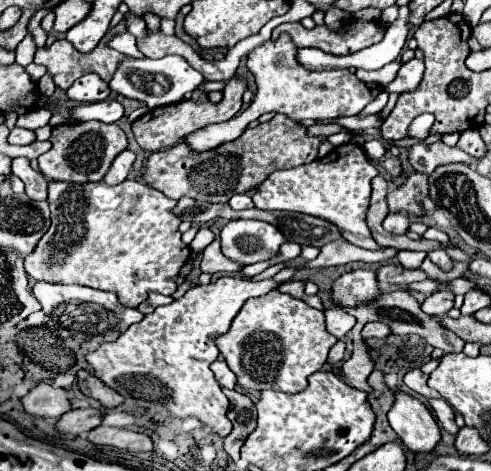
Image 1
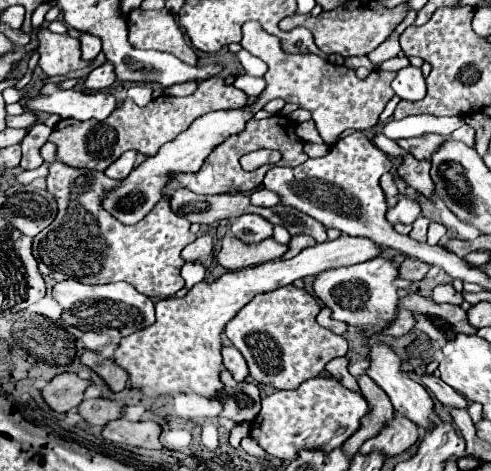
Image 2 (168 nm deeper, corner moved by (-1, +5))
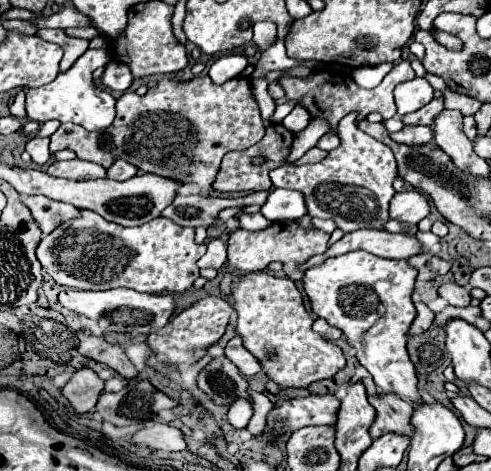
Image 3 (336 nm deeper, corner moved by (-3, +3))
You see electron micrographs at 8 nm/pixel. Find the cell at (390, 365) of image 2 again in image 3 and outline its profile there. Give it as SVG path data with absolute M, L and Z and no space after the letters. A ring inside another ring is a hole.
M354 250L308 268L302 280L312 312L342 330L348 344L356 348L358 362L372 374L380 392L394 392L408 402L422 402L416 386L416 368L406 350L408 330L416 318L412 304L416 276L418 270L408 260L384 260L370 252Z

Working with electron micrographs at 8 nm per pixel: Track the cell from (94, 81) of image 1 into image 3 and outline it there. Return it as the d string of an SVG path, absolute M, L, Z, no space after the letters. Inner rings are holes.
M108 62L106 64L106 70L104 70L104 76L102 76L102 84L108 86L110 90L118 90L118 92L124 92L132 86L134 82L134 76L130 74L130 68L124 66L124 64L118 64L118 62Z

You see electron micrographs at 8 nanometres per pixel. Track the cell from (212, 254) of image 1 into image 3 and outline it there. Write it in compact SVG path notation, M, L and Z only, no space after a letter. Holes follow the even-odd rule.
M296 220L294 222L274 222L266 230L260 230L260 232L238 228L228 238L228 264L240 272L260 272L270 262L278 260L284 264L284 272L288 274L288 278L296 282L302 280L302 274L304 274L300 270L302 262L306 262L308 258L316 254L324 254L328 250L328 240L330 240L328 232L322 232L314 226L304 230Z

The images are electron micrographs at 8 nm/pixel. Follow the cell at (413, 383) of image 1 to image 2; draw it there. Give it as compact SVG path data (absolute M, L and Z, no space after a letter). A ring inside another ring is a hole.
M422 374L420 382L424 384L426 390L430 390L444 406L452 406L452 408L466 408L468 402L462 394L454 392L446 382L442 382L438 376L434 374Z

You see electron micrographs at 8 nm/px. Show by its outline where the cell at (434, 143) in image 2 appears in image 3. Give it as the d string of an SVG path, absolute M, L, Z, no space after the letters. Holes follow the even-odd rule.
M404 126L402 130L392 132L390 138L394 138L396 142L414 146L414 144L428 144L434 138L434 134L430 126Z

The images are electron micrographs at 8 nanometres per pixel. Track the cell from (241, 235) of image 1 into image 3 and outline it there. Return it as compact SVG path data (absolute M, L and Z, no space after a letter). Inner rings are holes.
M254 212L254 214L240 214L238 216L238 222L240 222L240 228L244 230L264 230L270 226L270 222L260 214L260 212Z

